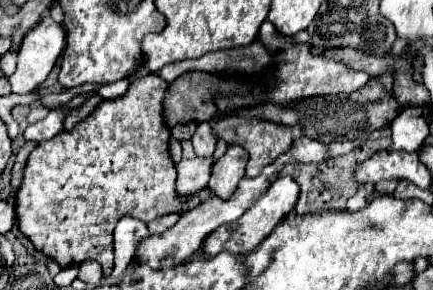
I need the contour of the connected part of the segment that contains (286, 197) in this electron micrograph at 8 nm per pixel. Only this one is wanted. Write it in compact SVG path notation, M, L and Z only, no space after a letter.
M278 178L260 200L256 200L236 222L232 224L222 224L216 228L208 238L204 238L202 250L206 256L218 256L220 252L232 252L232 254L246 254L252 252L270 232L272 228L294 208L298 200L298 184L292 178Z

